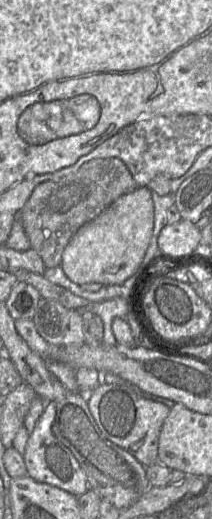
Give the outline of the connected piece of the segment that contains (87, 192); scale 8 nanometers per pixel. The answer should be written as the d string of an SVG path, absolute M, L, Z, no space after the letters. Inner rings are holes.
M118 158L94 159L57 182L39 184L18 213L24 231L46 269L60 266L62 254L74 234L94 220L122 195L139 188Z

